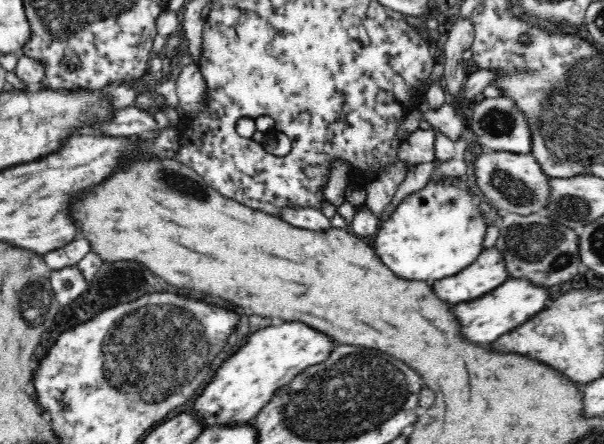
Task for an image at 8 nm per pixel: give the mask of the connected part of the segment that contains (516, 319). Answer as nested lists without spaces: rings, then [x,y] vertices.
[[[511,277],[507,282],[503,282],[499,288],[495,288],[495,292],[489,292],[487,296],[473,300],[473,302],[467,302],[467,304],[457,304],[455,314],[463,322],[463,330],[465,330],[469,340],[487,344],[487,342],[495,342],[499,336],[515,330],[517,324],[525,324],[537,312],[545,310],[545,306],[551,302],[553,292],[553,289],[539,286],[525,277]]]

